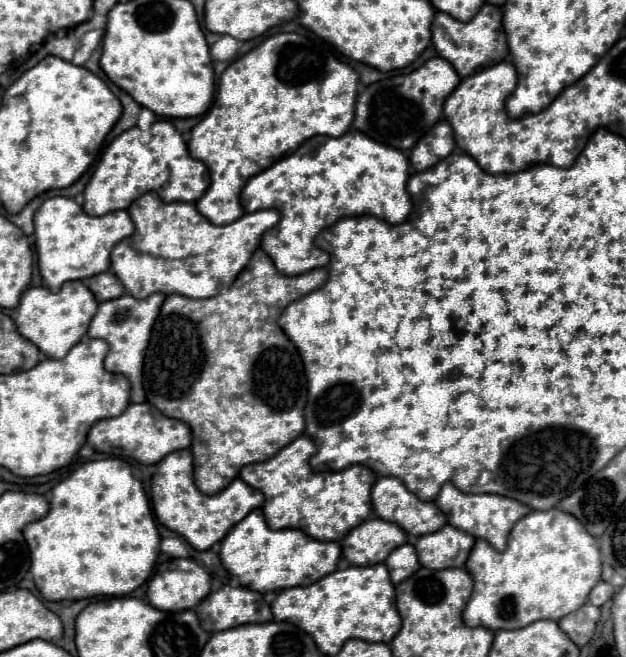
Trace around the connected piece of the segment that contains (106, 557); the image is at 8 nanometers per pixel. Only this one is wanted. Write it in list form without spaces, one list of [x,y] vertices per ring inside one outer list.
[[[121,458],[93,460],[79,466],[53,488],[51,510],[45,518],[25,526],[23,536],[31,552],[31,574],[45,600],[81,600],[95,596],[127,596],[154,573],[159,556],[159,532],[143,484]]]

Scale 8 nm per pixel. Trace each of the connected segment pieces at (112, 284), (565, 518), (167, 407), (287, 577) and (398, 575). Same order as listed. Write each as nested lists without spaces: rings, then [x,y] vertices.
[[[103,272],[103,274],[91,276],[91,278],[83,280],[83,282],[95,294],[95,298],[99,302],[113,300],[113,298],[125,294],[125,288],[119,284],[119,280],[117,280],[117,276],[113,272]]]
[[[533,510],[523,516],[509,534],[509,544],[503,552],[495,550],[487,540],[477,540],[473,552],[465,564],[471,572],[475,586],[463,612],[467,626],[483,626],[489,630],[515,630],[525,628],[537,620],[559,620],[575,612],[587,602],[591,588],[601,580],[601,552],[597,540],[585,530],[585,526],[569,512],[559,510]]]
[[[259,248],[237,280],[217,296],[195,300],[171,294],[161,306],[145,358],[145,394],[147,402],[165,416],[191,426],[195,484],[201,492],[219,492],[237,478],[239,468],[273,458],[283,446],[305,432],[303,408],[307,402],[307,378],[303,372],[301,380],[301,356],[277,326],[277,318],[287,304],[321,288],[325,280],[325,268],[315,268],[299,276],[283,276]]]
[[[253,510],[241,524],[235,524],[221,540],[221,562],[223,566],[239,578],[245,588],[253,586],[253,590],[265,594],[269,590],[283,590],[293,586],[309,586],[319,578],[327,576],[337,568],[341,558],[339,542],[321,542],[307,536],[301,530],[271,530],[265,522],[263,510]]]
[[[403,544],[401,548],[395,548],[389,554],[389,558],[385,560],[385,566],[389,568],[393,584],[407,580],[413,572],[417,572],[421,568],[421,564],[417,560],[417,552],[411,544]]]

